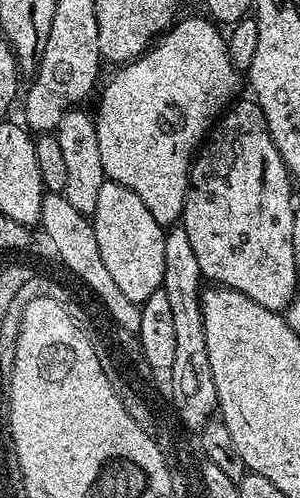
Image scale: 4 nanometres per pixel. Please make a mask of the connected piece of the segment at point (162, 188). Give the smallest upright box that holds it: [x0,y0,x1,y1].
[94,19,241,226]

